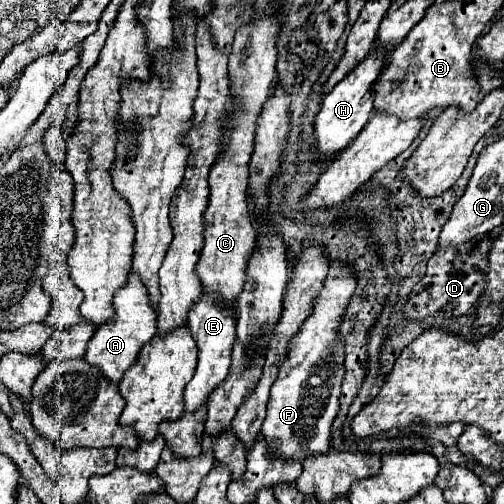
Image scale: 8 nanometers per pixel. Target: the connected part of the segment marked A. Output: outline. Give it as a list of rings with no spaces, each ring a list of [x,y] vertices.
[[[129,271],[127,275],[127,283],[115,293],[113,299],[113,307],[115,307],[115,319],[103,323],[99,329],[95,329],[89,345],[87,345],[87,353],[85,359],[91,365],[97,365],[103,375],[107,379],[111,379],[113,383],[119,383],[123,373],[135,363],[135,359],[139,357],[141,347],[151,341],[151,337],[157,333],[157,311],[151,305],[151,299],[147,299],[147,287],[145,283],[141,283],[141,277],[135,275],[133,271]]]

